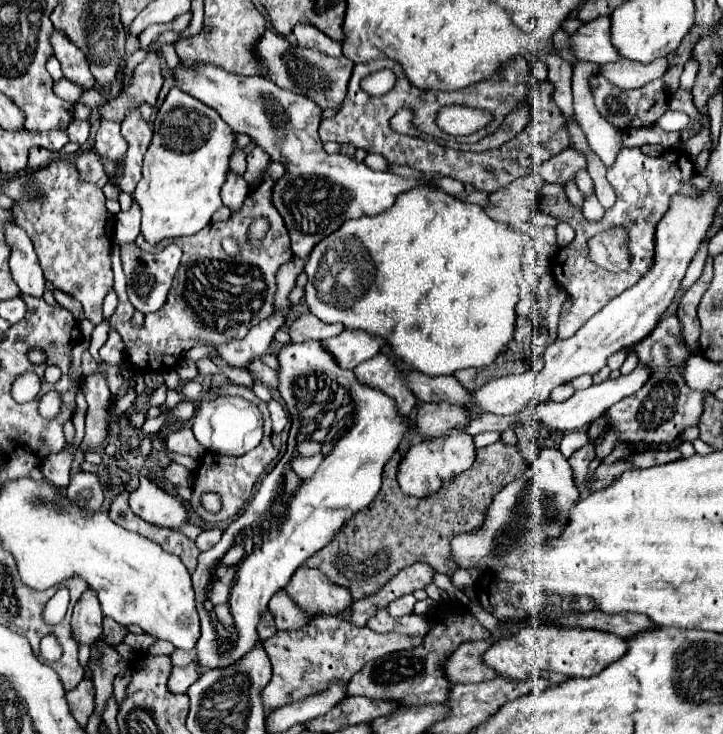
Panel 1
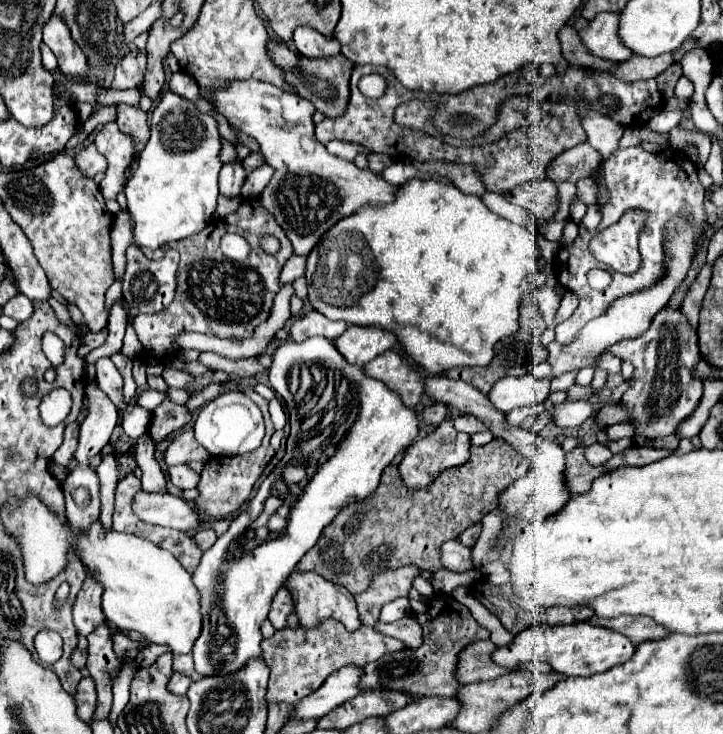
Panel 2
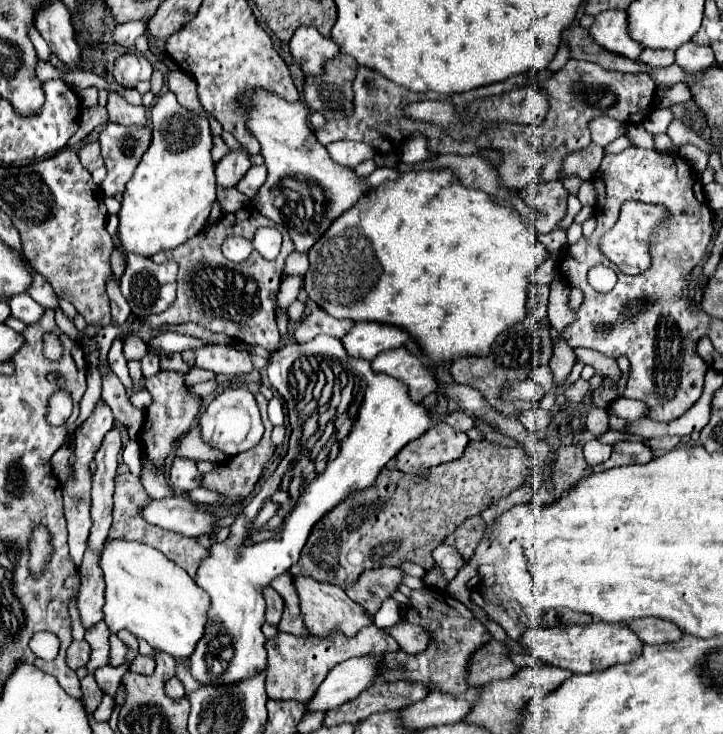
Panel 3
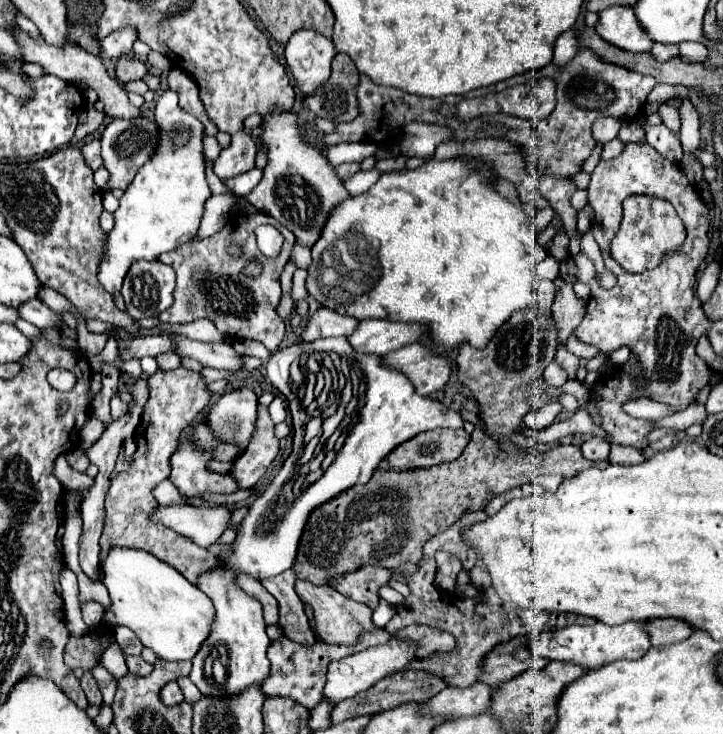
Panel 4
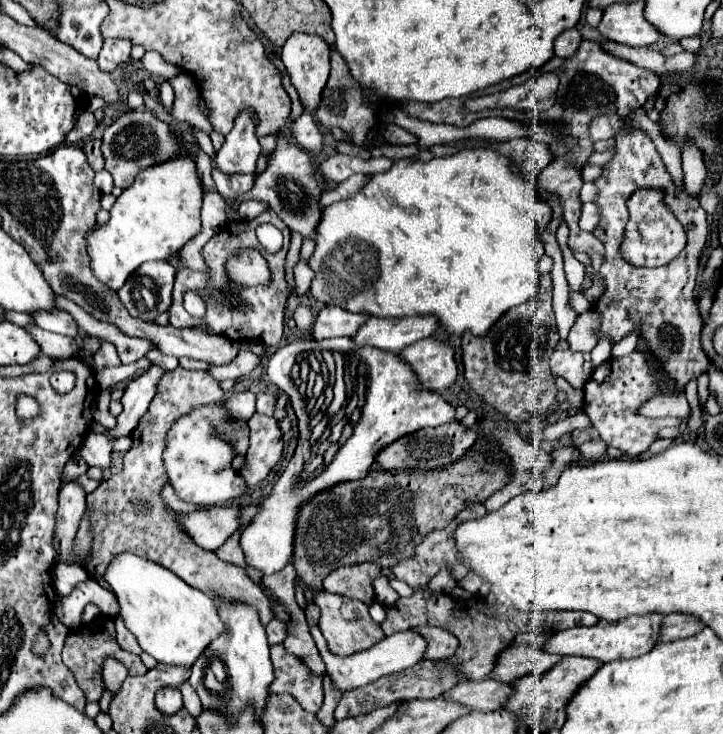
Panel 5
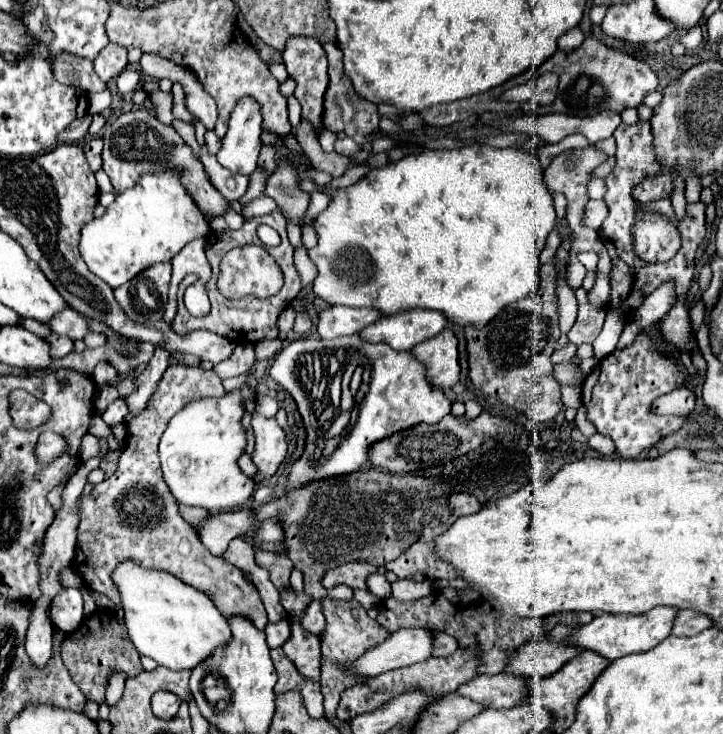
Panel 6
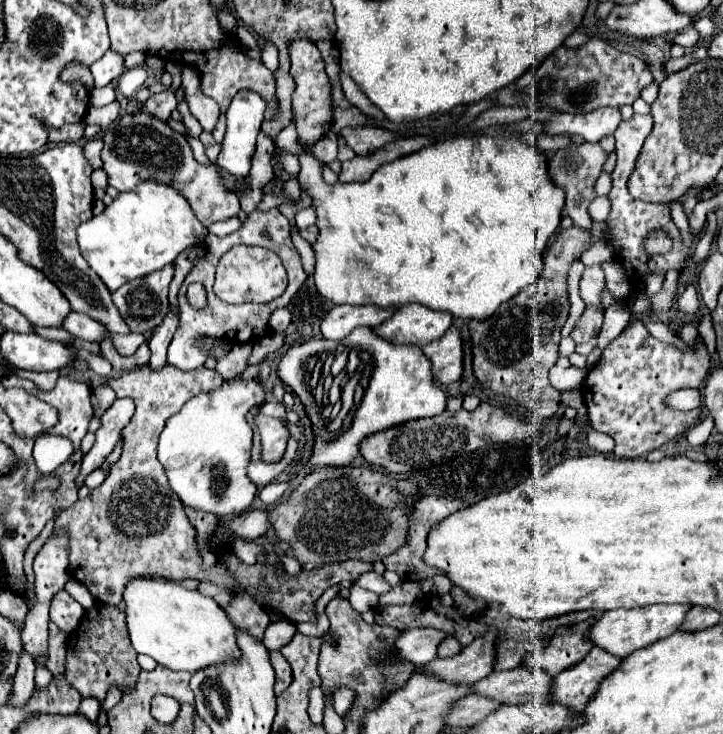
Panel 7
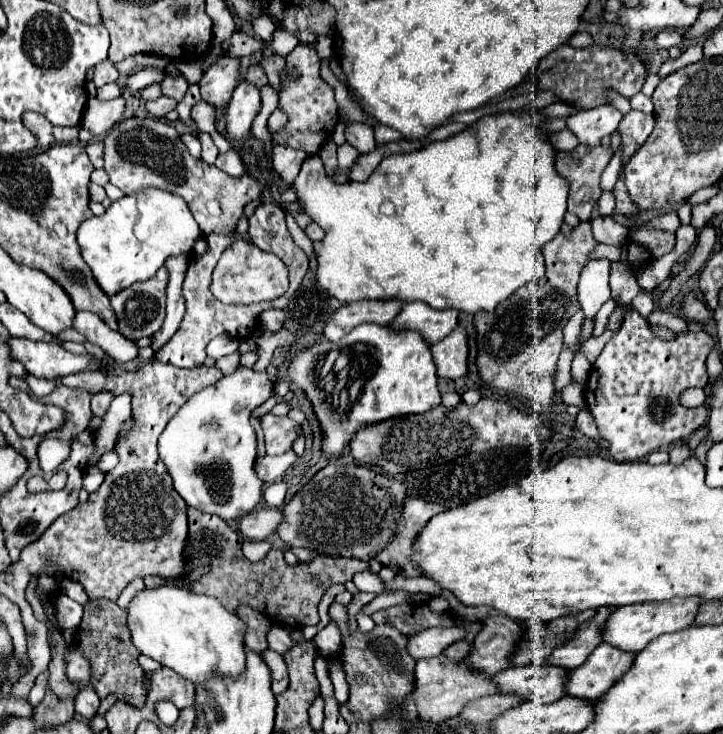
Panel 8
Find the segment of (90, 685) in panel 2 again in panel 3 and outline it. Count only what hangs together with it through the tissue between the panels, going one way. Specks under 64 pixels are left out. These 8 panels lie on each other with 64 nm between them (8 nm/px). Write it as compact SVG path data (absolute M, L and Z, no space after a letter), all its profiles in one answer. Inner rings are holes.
M86 676L80 680L80 688L82 688L82 704L84 704L84 710L88 714L92 714L98 704L100 704L100 688L96 686L96 680L94 676Z

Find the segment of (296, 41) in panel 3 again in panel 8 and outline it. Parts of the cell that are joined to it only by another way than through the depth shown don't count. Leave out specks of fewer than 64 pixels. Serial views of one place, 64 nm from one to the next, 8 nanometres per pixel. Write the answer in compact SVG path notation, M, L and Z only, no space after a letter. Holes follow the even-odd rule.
M298 44L286 56L280 110L288 114L288 124L282 132L272 134L274 144L288 144L296 150L304 150L306 154L316 154L318 148L332 138L332 128L338 122L338 104L334 100L334 88L320 76L320 58L310 44Z

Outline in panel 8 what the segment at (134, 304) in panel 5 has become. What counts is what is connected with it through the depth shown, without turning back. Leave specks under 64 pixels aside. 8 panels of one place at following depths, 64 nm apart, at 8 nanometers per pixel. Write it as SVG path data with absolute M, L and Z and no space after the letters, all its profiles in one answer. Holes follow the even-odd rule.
M160 268L158 274L152 276L150 280L136 282L120 290L116 296L112 296L112 308L116 312L122 336L138 340L142 336L152 336L154 332L160 330L166 316L166 286L168 286L168 270Z

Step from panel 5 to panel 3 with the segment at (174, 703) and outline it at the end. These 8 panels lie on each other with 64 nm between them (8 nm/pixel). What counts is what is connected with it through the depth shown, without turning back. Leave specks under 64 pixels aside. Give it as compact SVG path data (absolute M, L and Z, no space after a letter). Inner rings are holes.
M174 676L172 680L168 680L168 684L166 684L166 694L170 696L170 698L184 698L186 696L186 690L184 690L184 686L180 684L180 680Z

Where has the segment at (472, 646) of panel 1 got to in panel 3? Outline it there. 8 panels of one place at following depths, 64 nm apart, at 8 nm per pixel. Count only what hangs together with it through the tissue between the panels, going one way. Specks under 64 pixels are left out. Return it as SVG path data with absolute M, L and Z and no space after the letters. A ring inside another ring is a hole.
M490 640L488 644L480 646L472 654L472 660L468 660L468 668L470 686L484 686L494 680L510 678L518 670L508 658L508 648L498 640Z

